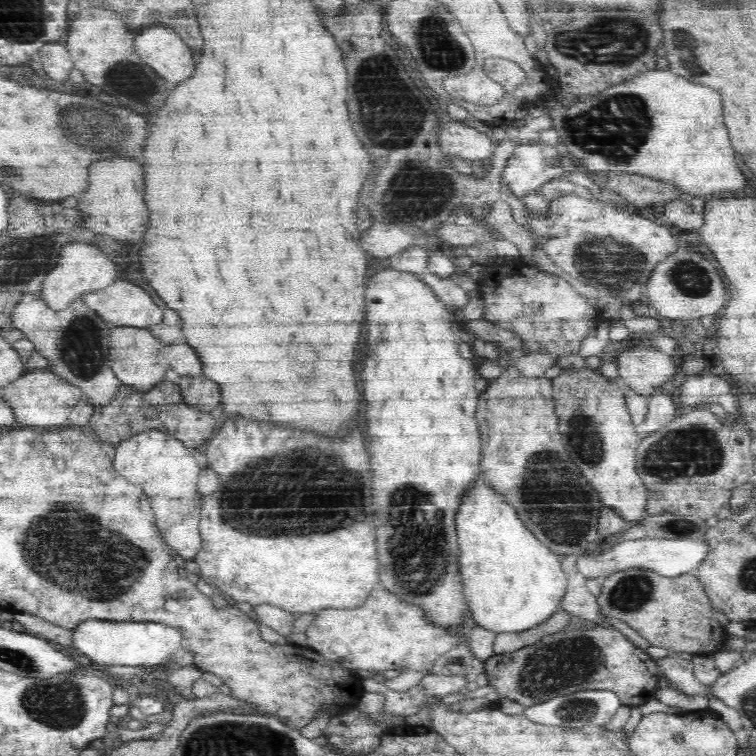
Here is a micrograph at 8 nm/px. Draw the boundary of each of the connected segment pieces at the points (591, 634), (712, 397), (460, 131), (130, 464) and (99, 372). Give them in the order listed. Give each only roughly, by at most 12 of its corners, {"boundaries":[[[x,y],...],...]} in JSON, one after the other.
{"boundaries":[[[618,629],[560,631],[483,664],[524,707],[613,690],[639,706],[656,661]],[[721,372],[683,378],[679,410],[718,403],[734,419],[736,393]],[[463,121],[442,128],[445,153],[470,160],[490,157],[490,133]],[[159,428],[120,440],[114,468],[150,498],[179,561],[194,558],[202,470]],[[20,293],[11,318],[50,371],[108,406],[111,327],[81,296]]]}

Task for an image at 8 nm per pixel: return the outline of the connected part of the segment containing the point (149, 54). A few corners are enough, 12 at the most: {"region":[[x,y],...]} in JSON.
{"region":[[170,26],[134,38],[142,62],[176,83],[192,74],[194,51]]}

